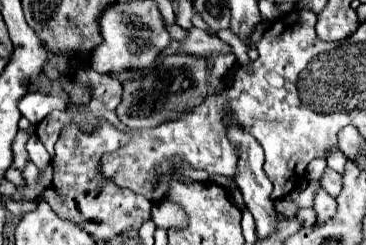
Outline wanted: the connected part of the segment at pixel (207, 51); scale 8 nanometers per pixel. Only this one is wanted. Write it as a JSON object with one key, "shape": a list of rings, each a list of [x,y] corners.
{"shape":[[[189,29],[189,37],[183,41],[183,49],[191,55],[205,55],[209,59],[215,59],[219,53],[231,53],[233,47],[225,43],[223,39],[209,35],[203,29]]]}

